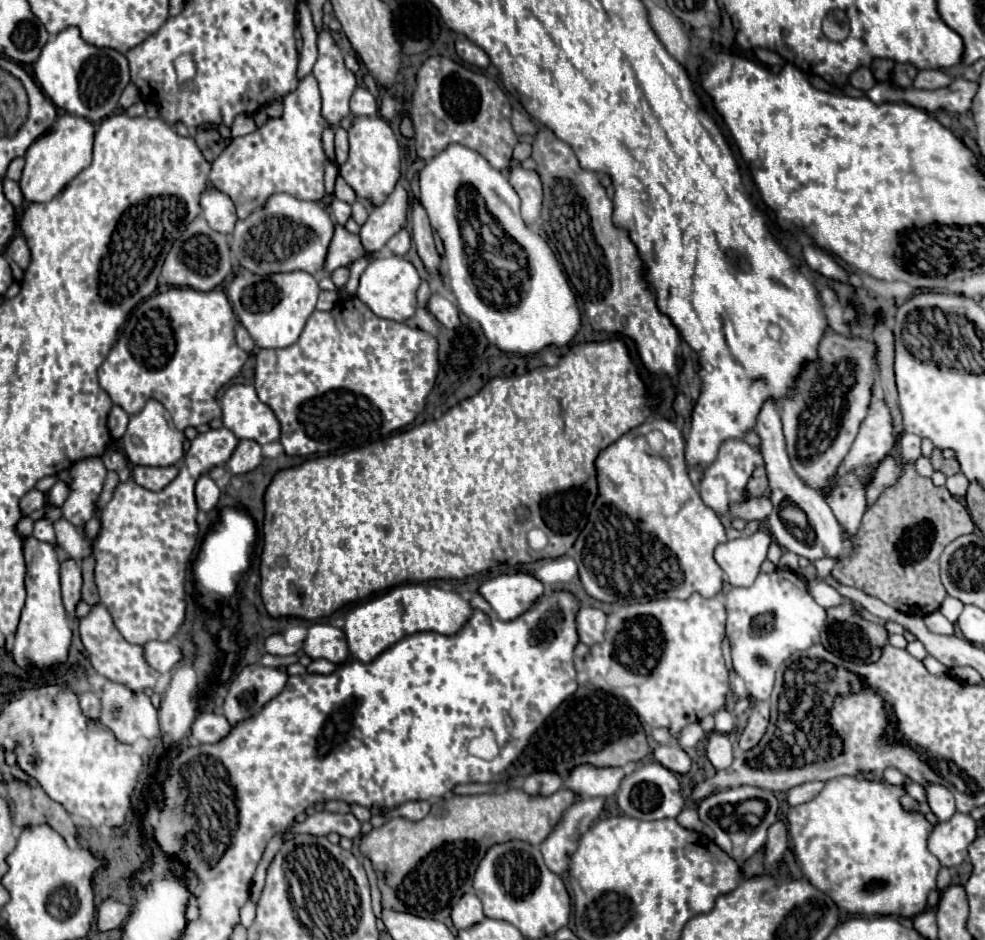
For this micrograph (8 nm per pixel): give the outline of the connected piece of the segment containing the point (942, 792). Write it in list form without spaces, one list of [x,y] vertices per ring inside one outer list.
[[[929,784],[929,786],[927,786],[927,798],[929,798],[929,806],[931,806],[933,814],[935,814],[941,822],[951,820],[951,816],[957,812],[953,794],[951,794],[947,788],[941,788],[939,784]]]

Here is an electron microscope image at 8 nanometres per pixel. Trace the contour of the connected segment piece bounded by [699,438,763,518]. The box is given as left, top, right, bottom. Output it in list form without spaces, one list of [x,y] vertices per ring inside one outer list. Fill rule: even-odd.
[[[725,440],[719,448],[719,456],[717,460],[703,470],[701,482],[699,482],[699,494],[703,498],[703,502],[713,508],[719,516],[729,518],[729,504],[733,502],[745,502],[747,498],[747,480],[751,478],[753,470],[763,466],[763,456],[761,456],[761,444],[759,446],[751,446],[743,440]]]

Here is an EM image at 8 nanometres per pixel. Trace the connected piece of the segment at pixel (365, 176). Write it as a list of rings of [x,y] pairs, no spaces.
[[[353,116],[349,146],[349,160],[339,172],[341,178],[357,192],[359,198],[369,198],[373,204],[383,204],[401,176],[401,150],[391,126],[381,116]]]

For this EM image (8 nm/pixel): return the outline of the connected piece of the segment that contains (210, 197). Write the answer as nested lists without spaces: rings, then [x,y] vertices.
[[[209,186],[201,194],[201,208],[203,208],[203,216],[207,218],[213,230],[225,234],[233,232],[233,226],[237,222],[237,212],[235,212],[235,204],[227,194],[217,190],[215,186]]]

